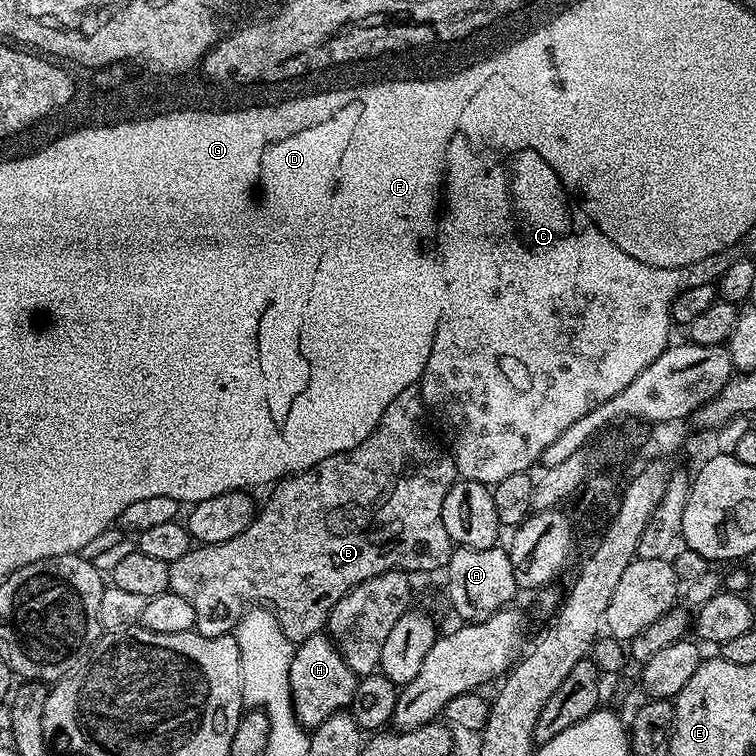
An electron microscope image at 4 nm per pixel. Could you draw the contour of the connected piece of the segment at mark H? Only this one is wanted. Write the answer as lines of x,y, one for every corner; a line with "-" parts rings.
323,631
314,633
310,638
299,641
292,653
290,684
296,706
296,718
305,729
313,730
337,709
358,683
358,677
352,671
345,653
336,649
336,644

